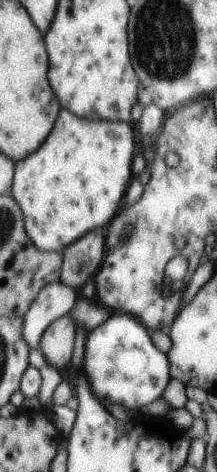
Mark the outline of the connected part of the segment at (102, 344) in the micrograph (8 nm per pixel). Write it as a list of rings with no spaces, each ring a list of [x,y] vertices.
[[[112,313],[105,323],[96,327],[87,337],[83,365],[86,369],[86,377],[91,379],[91,392],[104,406],[109,402],[138,411],[139,408],[162,398],[164,390],[172,379],[168,355],[154,345],[151,332],[136,320],[127,314]]]

